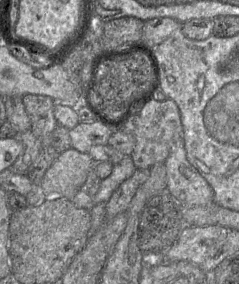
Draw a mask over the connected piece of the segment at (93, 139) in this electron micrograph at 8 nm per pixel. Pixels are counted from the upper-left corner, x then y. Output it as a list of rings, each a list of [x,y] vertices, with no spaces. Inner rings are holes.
[[[101,120],[92,122],[80,122],[69,130],[71,148],[82,153],[88,153],[94,145],[107,145],[114,128],[111,128]]]

